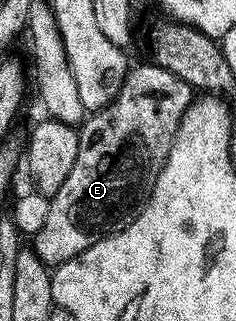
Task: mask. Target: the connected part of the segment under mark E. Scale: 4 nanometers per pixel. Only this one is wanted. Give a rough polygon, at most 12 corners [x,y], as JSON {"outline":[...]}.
{"outline":[[133,65],[34,235],[49,268],[135,220],[194,87]]}

